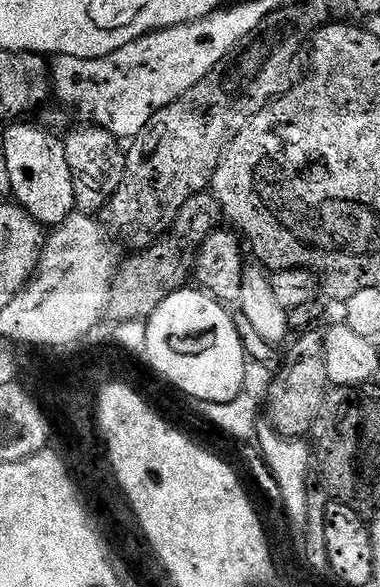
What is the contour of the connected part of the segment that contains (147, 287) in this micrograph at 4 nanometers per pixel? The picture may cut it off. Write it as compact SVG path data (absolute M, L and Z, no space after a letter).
M210 191L199 193L186 199L186 204L172 224L171 231L165 234L150 248L139 250L116 272L107 299L105 316L111 324L146 321L159 307L163 299L187 286L195 268L197 251L204 239L213 234L223 220L223 209L215 194Z

